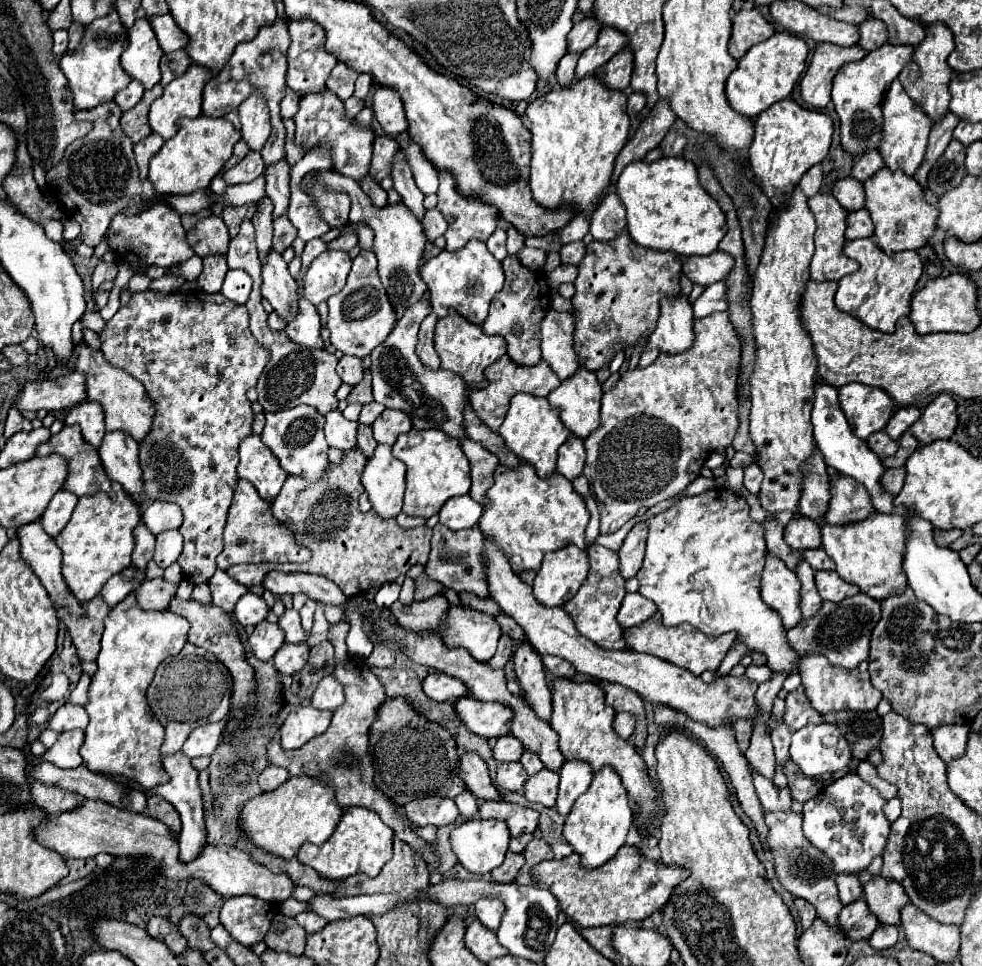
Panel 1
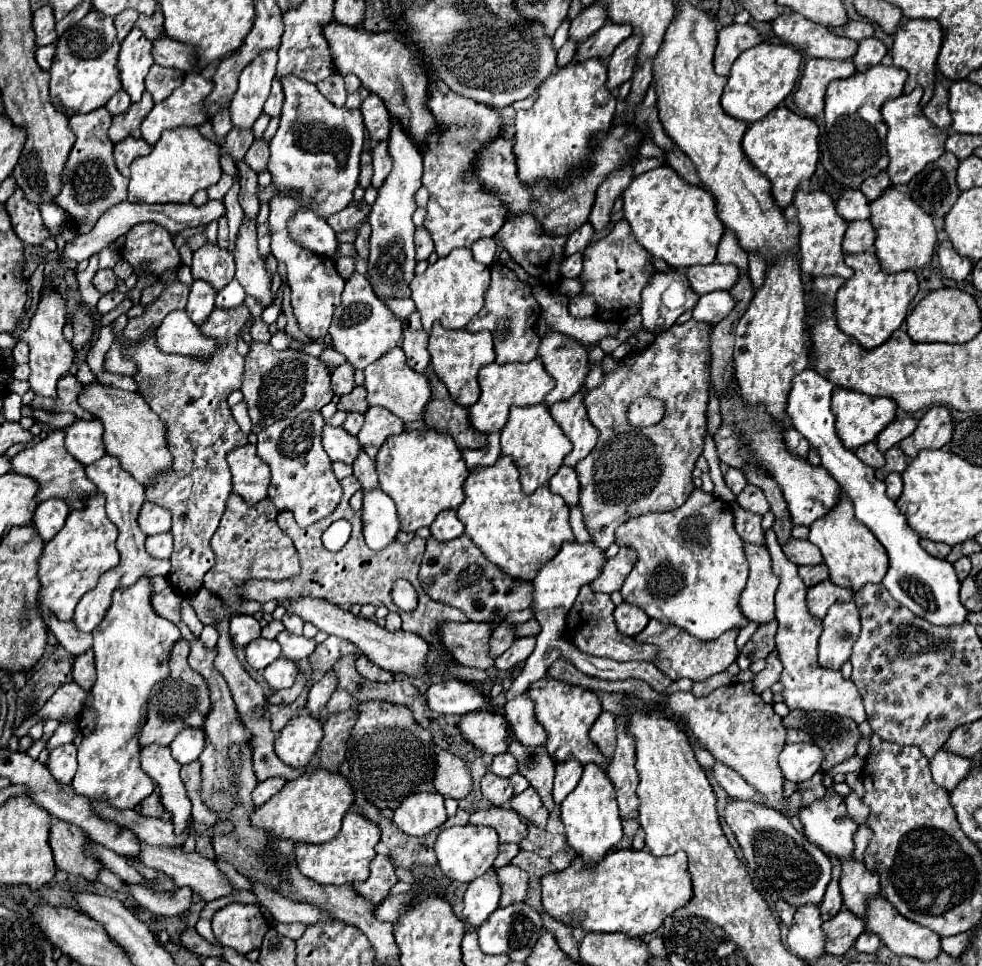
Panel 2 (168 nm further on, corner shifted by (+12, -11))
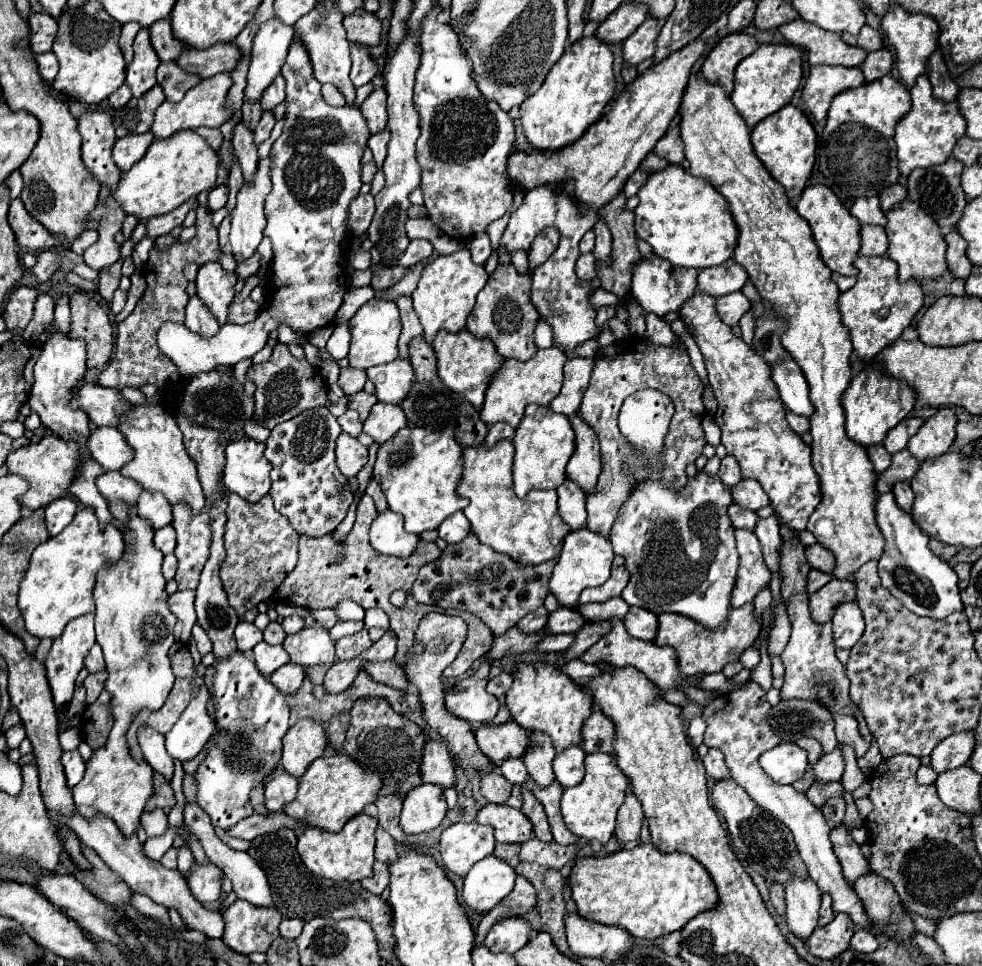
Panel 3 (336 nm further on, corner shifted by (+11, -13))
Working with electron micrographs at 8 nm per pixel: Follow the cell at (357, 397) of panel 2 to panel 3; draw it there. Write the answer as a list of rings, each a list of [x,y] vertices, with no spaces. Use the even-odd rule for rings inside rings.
[[[358,392],[358,394],[354,394],[354,396],[350,396],[350,402],[348,402],[348,408],[352,408],[352,410],[356,410],[358,414],[360,414],[360,420],[364,422],[366,418],[368,418],[368,414],[370,414],[370,408],[374,406],[378,402],[378,398],[374,396],[374,394],[368,394],[368,392]]]

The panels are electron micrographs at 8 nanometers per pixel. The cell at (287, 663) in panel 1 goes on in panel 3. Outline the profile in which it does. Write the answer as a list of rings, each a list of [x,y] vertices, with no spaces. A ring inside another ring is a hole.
[[[290,662],[290,664],[284,664],[282,668],[278,668],[278,670],[270,676],[272,684],[274,684],[280,692],[284,692],[284,694],[294,694],[294,692],[302,686],[304,678],[306,678],[304,668],[298,666],[298,664],[292,664],[292,662]]]

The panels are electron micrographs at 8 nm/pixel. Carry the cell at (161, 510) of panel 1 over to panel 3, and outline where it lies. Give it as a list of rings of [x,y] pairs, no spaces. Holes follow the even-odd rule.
[[[144,490],[138,498],[138,514],[152,522],[154,528],[162,528],[172,522],[172,506],[168,504],[166,496],[160,492]]]

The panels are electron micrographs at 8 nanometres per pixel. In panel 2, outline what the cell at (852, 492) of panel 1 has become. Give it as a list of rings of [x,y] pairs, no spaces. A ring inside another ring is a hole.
[[[733,392],[731,396],[721,400],[721,416],[723,416],[723,426],[715,436],[719,460],[731,468],[743,468],[747,460],[761,464],[781,486],[793,524],[811,526],[815,520],[823,518],[827,512],[831,512],[831,508],[837,506],[835,502],[839,502],[839,494],[841,494],[837,480],[831,478],[831,474],[823,472],[821,466],[811,466],[807,460],[789,454],[785,442],[781,440],[779,428],[771,424],[769,414],[765,414],[761,408],[753,412],[747,410],[741,398]],[[743,444],[749,448],[747,452],[741,450]]]

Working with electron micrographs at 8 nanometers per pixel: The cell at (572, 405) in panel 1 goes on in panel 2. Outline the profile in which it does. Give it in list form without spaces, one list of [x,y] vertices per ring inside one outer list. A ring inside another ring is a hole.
[[[581,390],[577,394],[573,394],[569,400],[555,402],[549,406],[553,420],[565,430],[567,438],[573,444],[573,450],[565,456],[567,466],[575,466],[575,462],[585,458],[591,452],[591,448],[595,448],[595,442],[599,436],[595,426],[587,418],[583,396],[585,394]]]

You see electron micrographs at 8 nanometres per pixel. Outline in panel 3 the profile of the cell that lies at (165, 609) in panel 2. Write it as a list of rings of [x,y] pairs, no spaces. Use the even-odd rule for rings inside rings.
[[[184,590],[184,592],[174,592],[168,598],[170,610],[178,616],[178,628],[174,628],[174,638],[178,642],[186,642],[190,638],[192,626],[196,624],[196,610],[194,610],[194,590]]]

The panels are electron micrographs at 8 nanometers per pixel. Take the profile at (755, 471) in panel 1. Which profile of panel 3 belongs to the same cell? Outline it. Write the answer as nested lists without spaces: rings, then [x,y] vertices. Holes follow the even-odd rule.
[[[726,454],[726,456],[722,458],[722,464],[720,464],[720,470],[718,470],[718,476],[722,478],[722,482],[724,482],[728,488],[732,488],[734,484],[738,484],[738,482],[742,480],[740,466],[738,466],[738,462],[736,462],[734,456]]]

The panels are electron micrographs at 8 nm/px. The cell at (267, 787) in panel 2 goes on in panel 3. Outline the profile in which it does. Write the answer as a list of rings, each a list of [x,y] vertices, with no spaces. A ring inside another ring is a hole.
[[[286,772],[274,774],[264,786],[266,808],[270,812],[282,812],[282,808],[296,798],[296,792],[298,792],[298,778]]]

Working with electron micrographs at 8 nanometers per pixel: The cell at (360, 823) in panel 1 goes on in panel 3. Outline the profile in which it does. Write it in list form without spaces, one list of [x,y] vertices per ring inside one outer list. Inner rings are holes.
[[[358,814],[358,816],[350,818],[340,832],[326,832],[326,830],[308,826],[298,836],[296,848],[298,848],[298,854],[300,854],[302,862],[306,864],[306,868],[310,872],[314,872],[316,876],[330,878],[330,880],[336,880],[336,882],[362,880],[366,876],[372,876],[376,826],[378,826],[378,820],[370,818],[366,814]]]

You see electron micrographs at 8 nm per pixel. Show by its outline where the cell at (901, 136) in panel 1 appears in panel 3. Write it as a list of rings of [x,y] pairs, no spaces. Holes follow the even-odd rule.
[[[922,74],[916,86],[910,90],[912,94],[912,110],[898,122],[896,126],[896,146],[898,146],[898,160],[900,160],[900,174],[908,176],[914,168],[928,168],[934,164],[944,164],[954,144],[966,134],[966,120],[960,114],[958,102],[940,102],[932,96],[932,86],[928,76]]]

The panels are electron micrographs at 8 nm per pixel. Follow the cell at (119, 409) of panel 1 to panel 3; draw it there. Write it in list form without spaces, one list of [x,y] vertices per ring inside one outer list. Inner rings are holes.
[[[132,406],[130,414],[122,416],[118,430],[124,434],[128,444],[134,448],[134,460],[120,470],[120,474],[134,478],[146,490],[162,492],[170,504],[188,504],[194,514],[200,514],[206,506],[206,498],[198,480],[196,464],[184,448],[182,432],[176,420],[160,406]]]

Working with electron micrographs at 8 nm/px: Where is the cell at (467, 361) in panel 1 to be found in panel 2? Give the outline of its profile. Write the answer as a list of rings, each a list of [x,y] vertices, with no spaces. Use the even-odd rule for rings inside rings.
[[[435,322],[431,334],[429,334],[429,354],[431,354],[431,366],[437,374],[437,378],[445,384],[451,398],[459,404],[469,408],[479,398],[479,384],[477,384],[477,372],[495,362],[495,350],[493,350],[493,338],[489,332],[467,332],[467,330],[447,330],[439,322]]]

